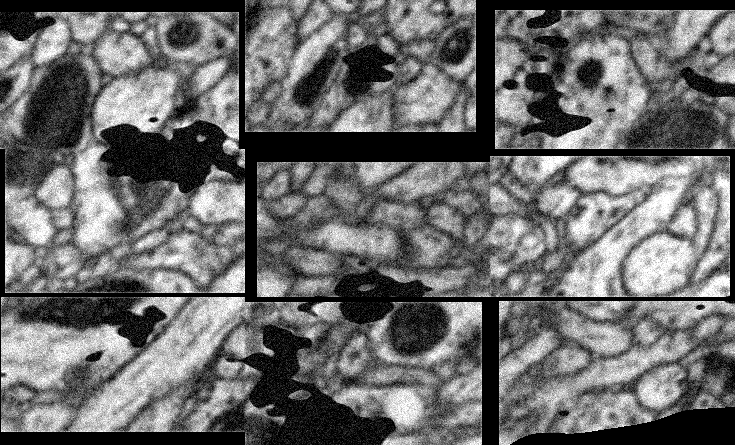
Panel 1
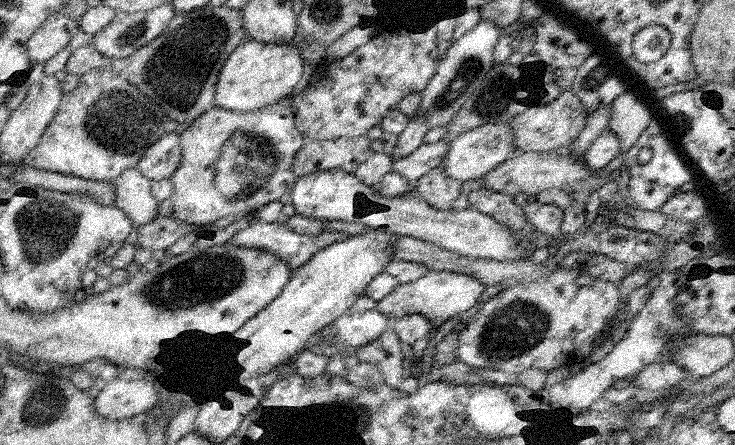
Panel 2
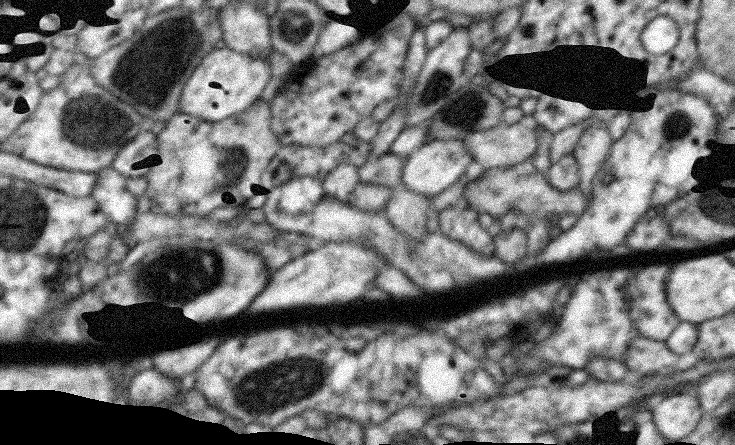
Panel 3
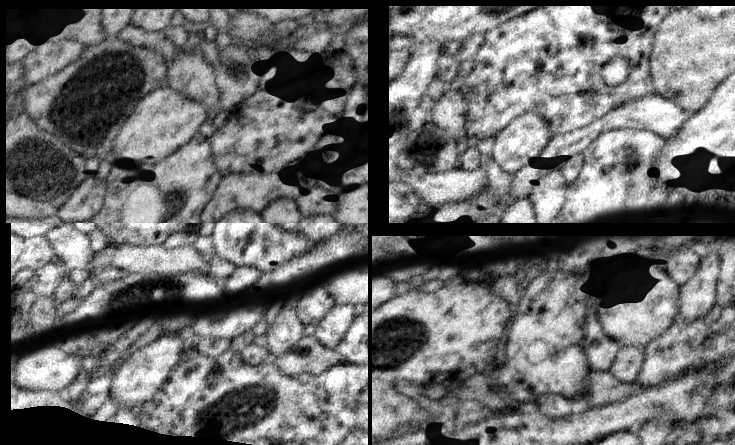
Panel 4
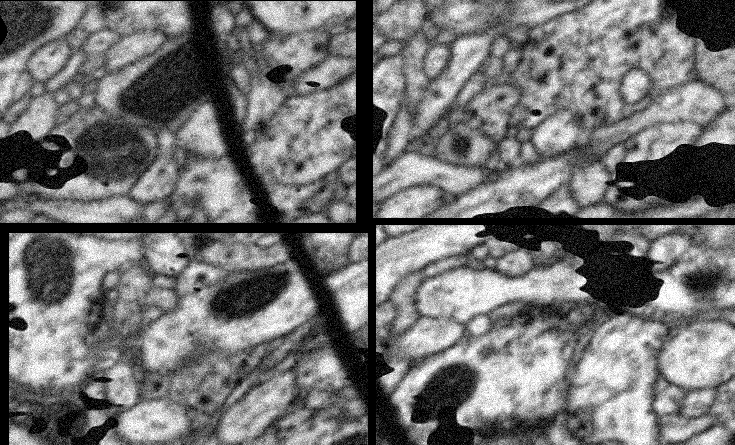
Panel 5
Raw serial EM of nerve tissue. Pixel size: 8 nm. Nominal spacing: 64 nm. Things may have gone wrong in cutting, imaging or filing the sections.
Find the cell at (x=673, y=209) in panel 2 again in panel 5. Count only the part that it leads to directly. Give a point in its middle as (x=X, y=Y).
(x=663, y=252)

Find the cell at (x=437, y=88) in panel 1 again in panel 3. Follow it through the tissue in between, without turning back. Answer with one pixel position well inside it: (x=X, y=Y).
(x=507, y=145)

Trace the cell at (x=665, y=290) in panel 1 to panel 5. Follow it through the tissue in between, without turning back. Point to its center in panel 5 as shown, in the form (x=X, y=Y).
(x=703, y=355)

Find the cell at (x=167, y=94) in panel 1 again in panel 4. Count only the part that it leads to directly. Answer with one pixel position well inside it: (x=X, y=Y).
(x=164, y=123)

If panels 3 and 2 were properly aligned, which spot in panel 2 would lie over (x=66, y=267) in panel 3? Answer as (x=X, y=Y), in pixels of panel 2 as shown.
(x=95, y=277)

